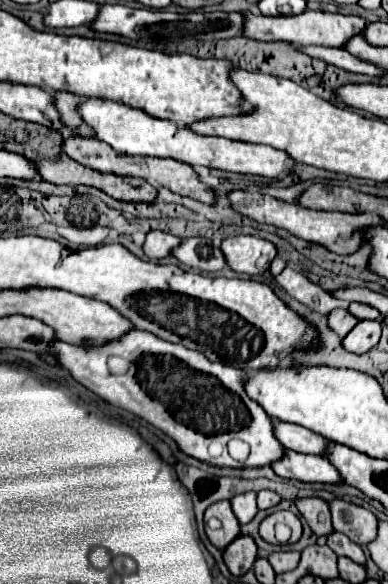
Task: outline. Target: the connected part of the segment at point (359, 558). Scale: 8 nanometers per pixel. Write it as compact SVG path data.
M332 531L332 533L326 537L326 543L328 543L338 555L346 555L346 557L350 557L352 561L364 565L364 551L360 549L360 545L356 545L354 541L350 541L344 533Z

